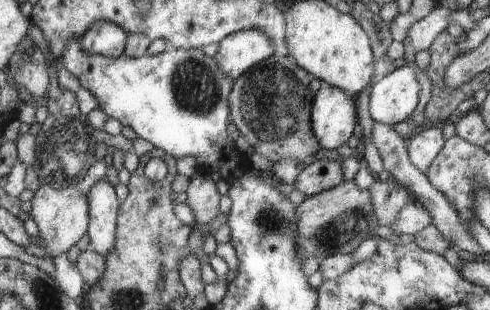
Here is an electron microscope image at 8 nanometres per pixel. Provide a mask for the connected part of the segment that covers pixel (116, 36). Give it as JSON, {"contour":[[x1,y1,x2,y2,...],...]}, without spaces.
{"contour":[[96,20,81,37,80,45,84,51,118,57,124,54,128,32,117,23]]}

